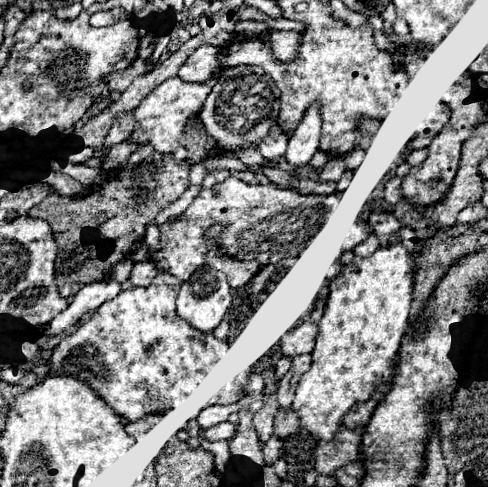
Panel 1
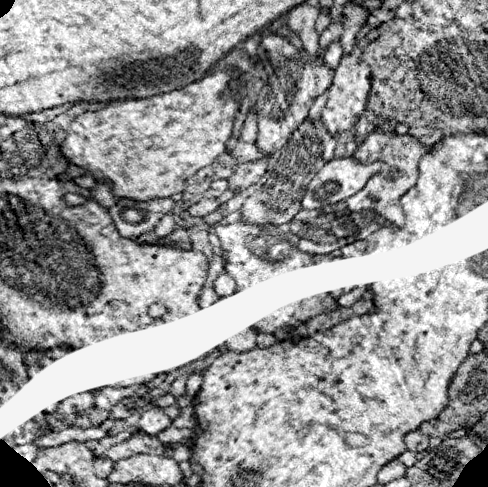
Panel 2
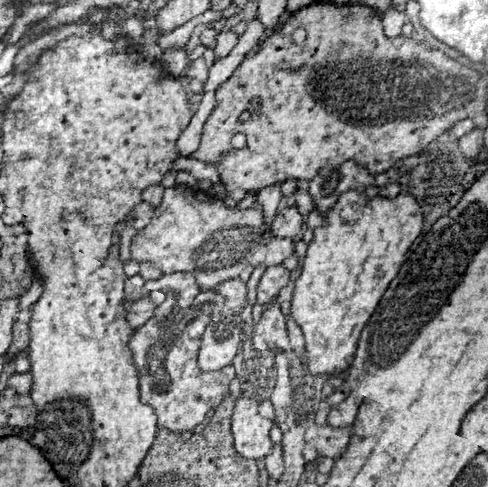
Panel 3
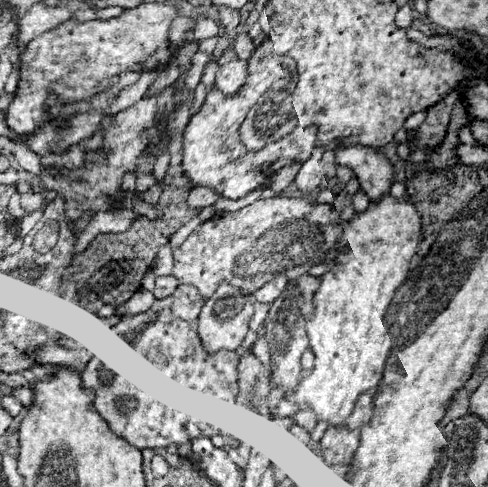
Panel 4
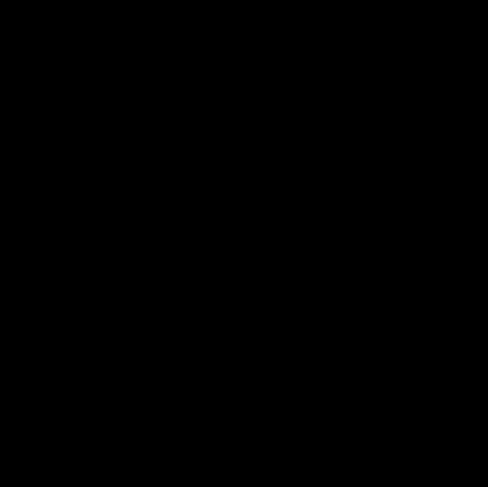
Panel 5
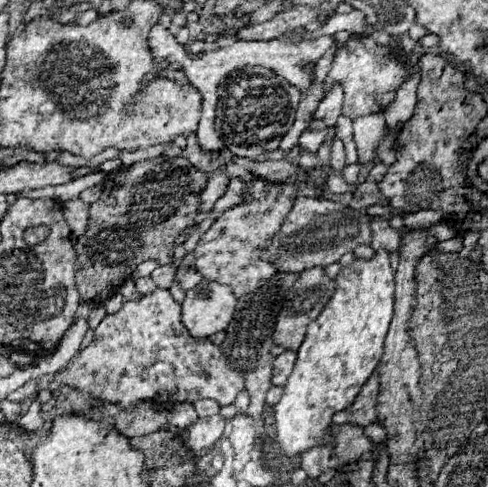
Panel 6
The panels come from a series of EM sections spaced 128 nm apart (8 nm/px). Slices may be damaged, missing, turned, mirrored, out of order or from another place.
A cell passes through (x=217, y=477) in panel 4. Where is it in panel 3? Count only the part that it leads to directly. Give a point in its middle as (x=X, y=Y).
(x=251, y=436)

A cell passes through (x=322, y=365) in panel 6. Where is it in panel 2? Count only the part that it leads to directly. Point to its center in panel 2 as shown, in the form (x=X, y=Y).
(x=144, y=149)

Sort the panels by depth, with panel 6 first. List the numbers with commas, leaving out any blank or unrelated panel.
6, 1, 4, 3, 2

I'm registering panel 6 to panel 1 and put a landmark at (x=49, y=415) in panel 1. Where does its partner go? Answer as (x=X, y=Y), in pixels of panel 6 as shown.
(x=65, y=437)

